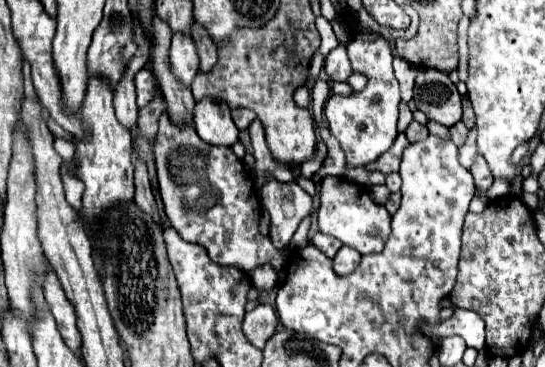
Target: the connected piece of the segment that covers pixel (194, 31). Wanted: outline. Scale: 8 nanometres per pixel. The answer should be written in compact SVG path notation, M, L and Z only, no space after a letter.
M193 22L191 24L191 36L195 40L197 54L199 54L199 60L201 60L201 66L199 68L203 72L209 72L215 66L215 62L217 62L217 46L211 40L209 32L199 22Z

